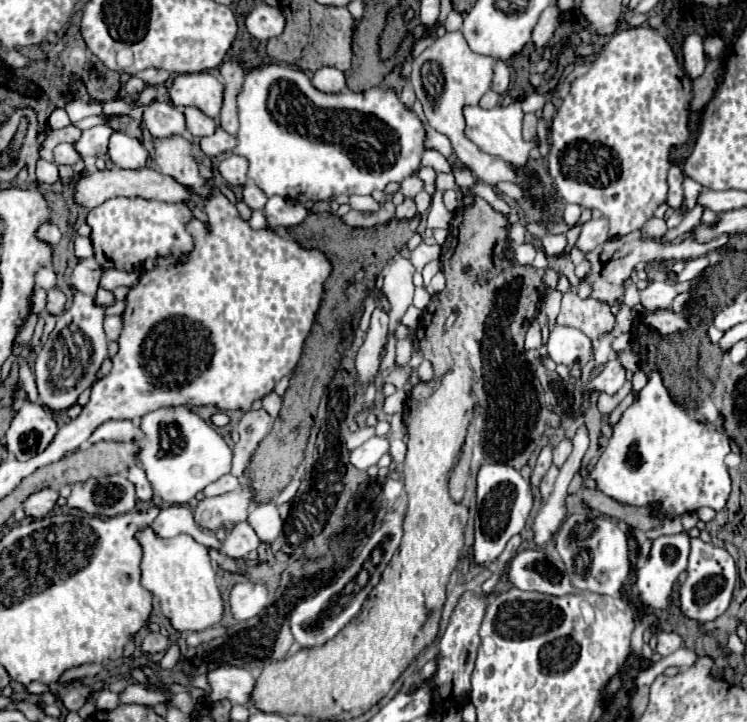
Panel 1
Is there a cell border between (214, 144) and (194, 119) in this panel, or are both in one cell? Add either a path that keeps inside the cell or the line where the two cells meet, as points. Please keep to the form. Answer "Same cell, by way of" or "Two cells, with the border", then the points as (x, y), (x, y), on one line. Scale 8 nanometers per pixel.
Two cells, with the border (197, 140), (215, 133), (215, 129), (219, 125)

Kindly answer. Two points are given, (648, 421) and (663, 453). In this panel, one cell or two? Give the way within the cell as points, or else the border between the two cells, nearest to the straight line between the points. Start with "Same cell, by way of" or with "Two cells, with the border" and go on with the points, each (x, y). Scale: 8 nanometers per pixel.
Same cell, by way of (659, 437)

